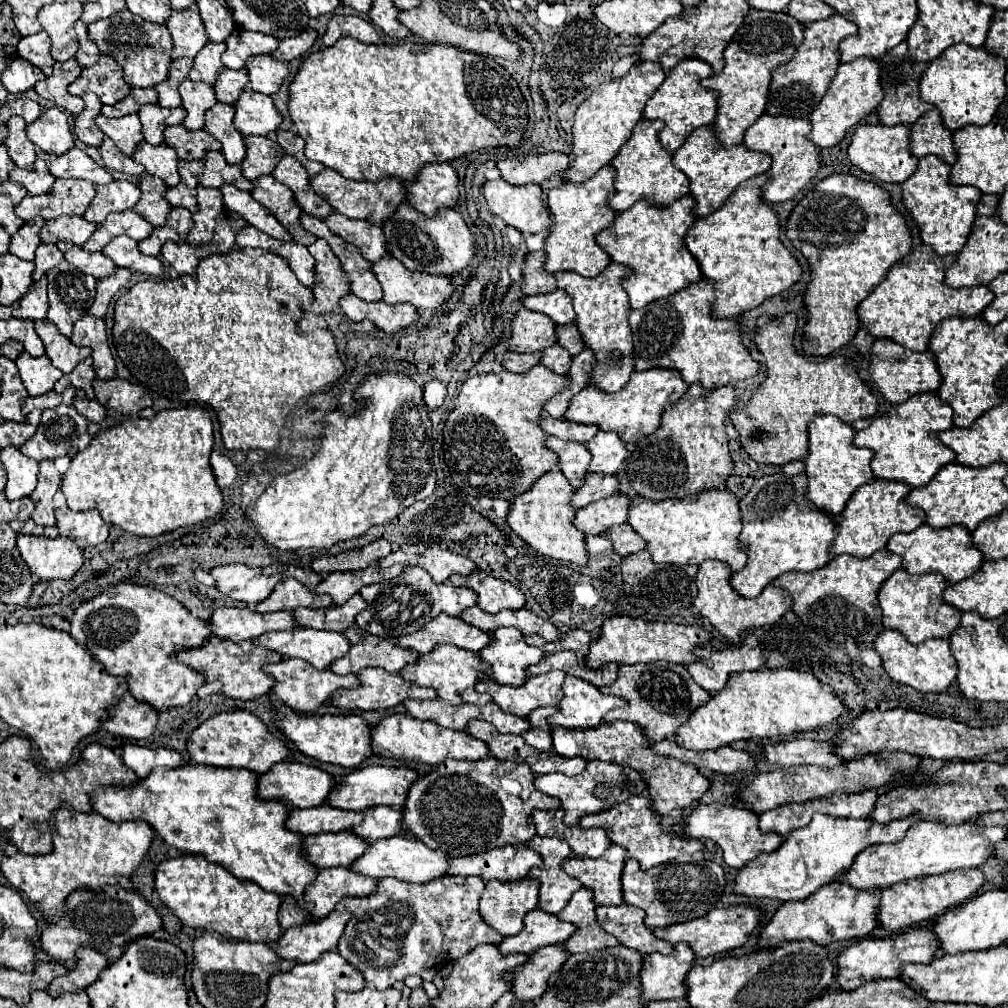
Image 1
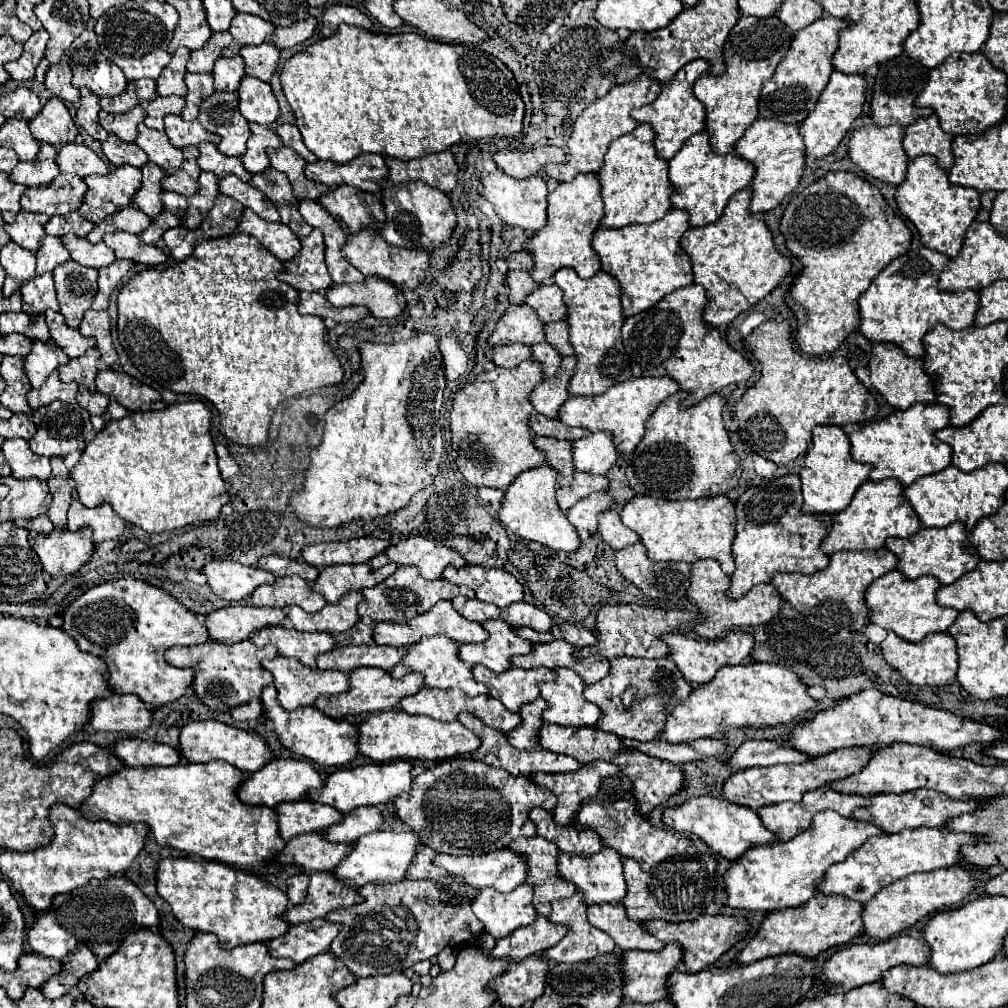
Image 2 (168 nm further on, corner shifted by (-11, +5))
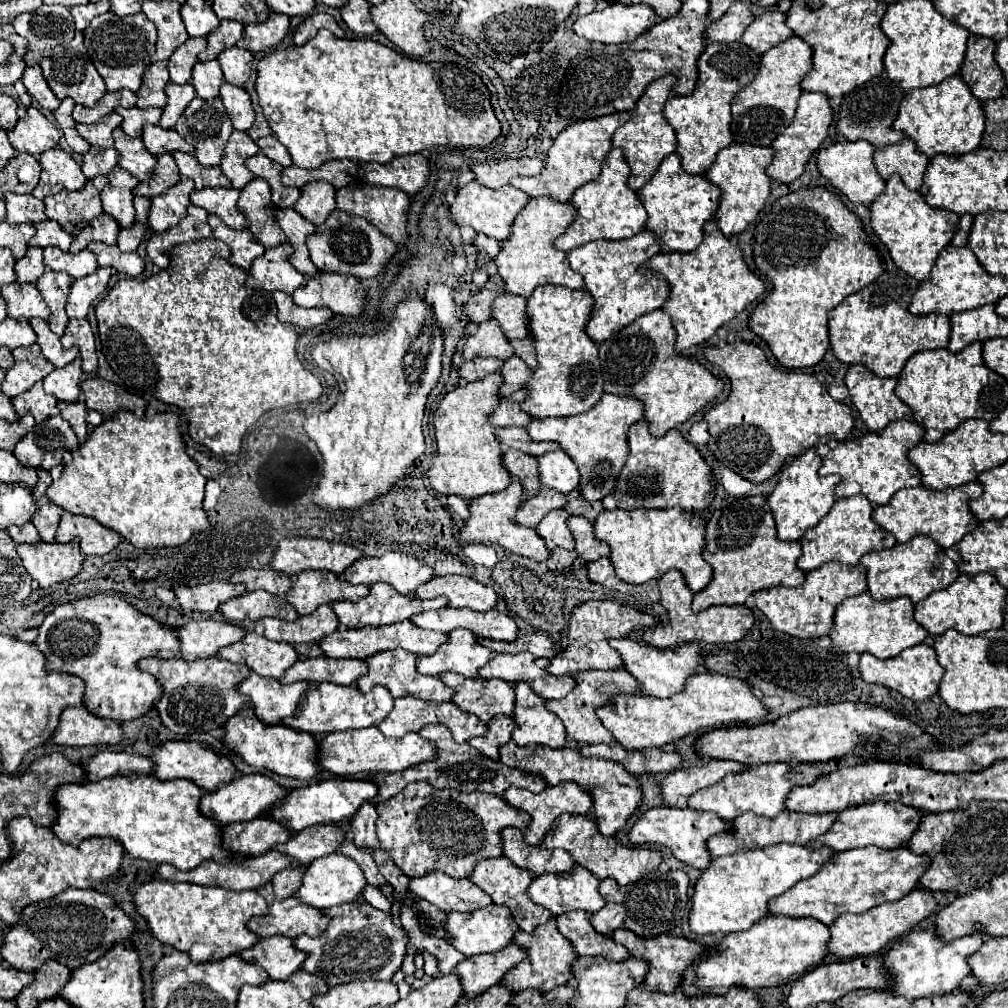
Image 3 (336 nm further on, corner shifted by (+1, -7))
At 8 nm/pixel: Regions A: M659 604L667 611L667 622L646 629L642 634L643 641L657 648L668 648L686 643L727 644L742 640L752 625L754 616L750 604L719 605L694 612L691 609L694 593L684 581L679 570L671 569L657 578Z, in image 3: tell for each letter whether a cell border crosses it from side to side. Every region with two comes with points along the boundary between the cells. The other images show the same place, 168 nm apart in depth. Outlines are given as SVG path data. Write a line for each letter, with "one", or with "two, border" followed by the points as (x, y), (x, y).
A: one

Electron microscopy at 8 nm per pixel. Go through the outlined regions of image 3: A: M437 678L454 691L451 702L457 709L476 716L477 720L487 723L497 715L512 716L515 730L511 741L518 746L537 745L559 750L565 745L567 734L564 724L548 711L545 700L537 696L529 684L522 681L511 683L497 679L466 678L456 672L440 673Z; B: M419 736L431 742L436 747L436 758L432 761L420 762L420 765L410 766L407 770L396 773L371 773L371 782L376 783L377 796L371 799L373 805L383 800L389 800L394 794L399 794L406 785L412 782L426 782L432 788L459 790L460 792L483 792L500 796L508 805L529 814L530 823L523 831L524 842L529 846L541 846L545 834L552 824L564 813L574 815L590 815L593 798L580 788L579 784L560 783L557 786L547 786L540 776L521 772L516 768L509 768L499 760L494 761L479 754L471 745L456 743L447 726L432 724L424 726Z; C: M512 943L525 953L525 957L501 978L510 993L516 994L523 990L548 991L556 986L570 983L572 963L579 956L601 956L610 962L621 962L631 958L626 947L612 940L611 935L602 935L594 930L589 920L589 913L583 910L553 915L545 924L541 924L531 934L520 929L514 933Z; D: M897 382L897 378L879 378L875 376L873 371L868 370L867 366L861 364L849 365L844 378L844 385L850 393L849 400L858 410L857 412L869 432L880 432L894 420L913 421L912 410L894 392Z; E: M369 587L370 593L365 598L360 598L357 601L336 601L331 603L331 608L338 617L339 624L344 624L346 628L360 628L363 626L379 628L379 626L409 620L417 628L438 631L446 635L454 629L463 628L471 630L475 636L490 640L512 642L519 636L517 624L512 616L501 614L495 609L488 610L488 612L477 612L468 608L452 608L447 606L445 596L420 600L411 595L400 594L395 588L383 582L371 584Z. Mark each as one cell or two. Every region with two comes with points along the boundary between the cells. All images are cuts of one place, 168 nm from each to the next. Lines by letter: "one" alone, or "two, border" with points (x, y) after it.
A: two, border (514, 683), (514, 707), (511, 715)
B: two, border (547, 786), (539, 792), (509, 786), (501, 796)
C: two, border (553, 917), (557, 930), (569, 942), (576, 957)
D: one
E: two, border (446, 605), (414, 613), (409, 619)

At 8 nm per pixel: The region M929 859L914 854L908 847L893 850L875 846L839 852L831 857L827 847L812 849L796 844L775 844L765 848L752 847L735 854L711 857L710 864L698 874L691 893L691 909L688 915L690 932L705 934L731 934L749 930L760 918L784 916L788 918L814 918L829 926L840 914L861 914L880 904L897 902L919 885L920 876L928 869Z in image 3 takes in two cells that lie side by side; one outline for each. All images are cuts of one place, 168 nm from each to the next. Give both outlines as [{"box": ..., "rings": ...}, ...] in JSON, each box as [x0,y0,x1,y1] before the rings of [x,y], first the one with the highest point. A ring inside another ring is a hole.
[{"box":[688,844,831,936],"rings":[[[775,844],[765,848],[752,847],[749,850],[741,850],[735,854],[711,857],[710,864],[698,874],[698,880],[694,884],[691,893],[691,909],[688,915],[690,932],[698,936],[705,934],[731,934],[749,930],[760,918],[768,915],[768,902],[771,899],[784,894],[792,886],[810,878],[820,870],[820,867],[831,861],[831,850],[827,847],[812,849],[811,847],[796,844]]]},{"box":[768,846,929,926],"rings":[[[875,846],[839,852],[814,876],[800,880],[779,897],[768,902],[768,915],[788,918],[814,918],[829,926],[840,914],[861,914],[880,904],[897,902],[919,885],[929,859],[914,854],[908,847],[893,850]]]}]

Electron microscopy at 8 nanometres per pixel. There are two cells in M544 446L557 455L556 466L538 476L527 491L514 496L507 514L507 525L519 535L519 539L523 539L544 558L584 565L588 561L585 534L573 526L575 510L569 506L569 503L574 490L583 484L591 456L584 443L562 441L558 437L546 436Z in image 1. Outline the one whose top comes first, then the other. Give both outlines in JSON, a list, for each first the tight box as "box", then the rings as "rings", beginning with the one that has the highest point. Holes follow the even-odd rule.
[{"box":[544,436,590,490],"rings":[[[546,436],[544,446],[557,455],[556,468],[565,475],[567,482],[576,490],[583,484],[590,454],[584,443],[562,441],[558,437]]]},{"box":[507,467,588,565],"rings":[[[554,467],[538,476],[527,491],[514,496],[507,514],[507,525],[519,535],[519,539],[523,539],[544,558],[584,565],[588,561],[588,551],[585,546],[585,534],[573,526],[575,510],[569,506],[573,493],[574,489],[567,482],[565,475]]]}]

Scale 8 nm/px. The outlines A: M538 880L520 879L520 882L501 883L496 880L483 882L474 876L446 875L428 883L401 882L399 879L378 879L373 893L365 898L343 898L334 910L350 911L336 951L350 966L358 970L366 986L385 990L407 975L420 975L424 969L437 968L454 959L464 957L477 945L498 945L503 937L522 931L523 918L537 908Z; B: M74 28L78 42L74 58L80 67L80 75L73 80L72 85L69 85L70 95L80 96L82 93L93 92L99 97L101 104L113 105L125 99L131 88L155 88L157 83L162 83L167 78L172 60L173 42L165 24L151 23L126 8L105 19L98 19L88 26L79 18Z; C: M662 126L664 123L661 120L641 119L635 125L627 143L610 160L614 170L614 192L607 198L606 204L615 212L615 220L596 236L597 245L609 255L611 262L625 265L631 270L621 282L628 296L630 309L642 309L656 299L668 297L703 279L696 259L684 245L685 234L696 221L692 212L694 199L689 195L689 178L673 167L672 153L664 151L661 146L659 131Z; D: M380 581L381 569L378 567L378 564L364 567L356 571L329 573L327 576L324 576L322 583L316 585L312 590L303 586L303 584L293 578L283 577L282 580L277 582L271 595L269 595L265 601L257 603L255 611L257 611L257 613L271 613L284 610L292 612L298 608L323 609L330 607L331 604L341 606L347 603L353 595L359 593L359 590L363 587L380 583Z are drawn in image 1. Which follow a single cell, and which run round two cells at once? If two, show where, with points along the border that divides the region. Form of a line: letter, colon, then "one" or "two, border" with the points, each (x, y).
A: two, border (485, 882), (478, 900), (477, 911), (502, 937)
B: two, border (87, 26), (87, 36), (97, 51), (113, 60), (121, 70), (121, 77), (131, 87)
C: two, border (688, 194), (677, 198), (663, 207), (654, 207), (642, 199), (615, 214)
D: two, border (311, 590), (327, 594), (332, 603)

